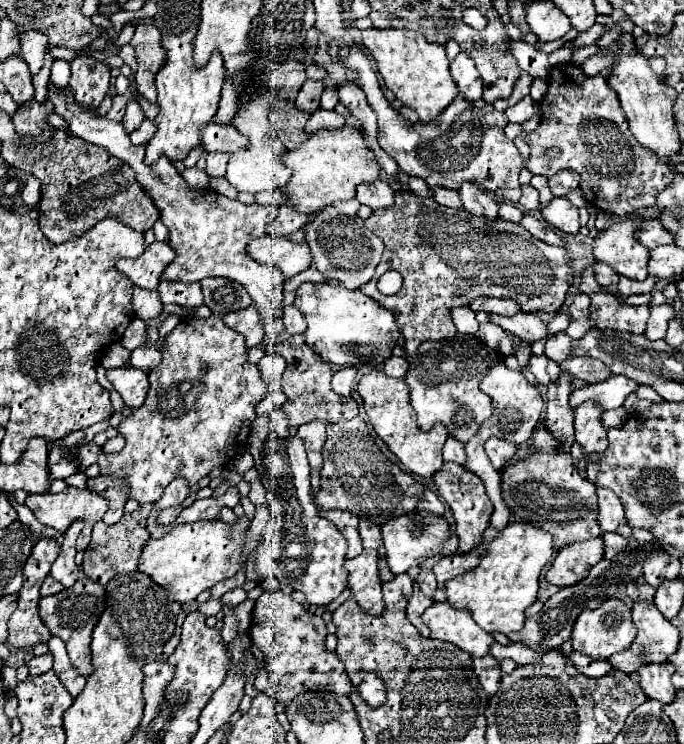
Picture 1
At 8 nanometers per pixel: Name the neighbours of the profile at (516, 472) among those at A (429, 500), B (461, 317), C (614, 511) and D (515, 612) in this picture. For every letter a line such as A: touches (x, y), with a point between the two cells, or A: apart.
A: apart
B: apart
C: touches (597, 510)
D: touches (537, 527)

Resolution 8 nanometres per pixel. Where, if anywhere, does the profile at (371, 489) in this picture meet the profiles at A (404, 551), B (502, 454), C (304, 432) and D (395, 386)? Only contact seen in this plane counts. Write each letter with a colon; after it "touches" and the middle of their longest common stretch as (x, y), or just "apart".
A: touches (397, 517)
B: apart
C: touches (322, 448)
D: touches (410, 472)

